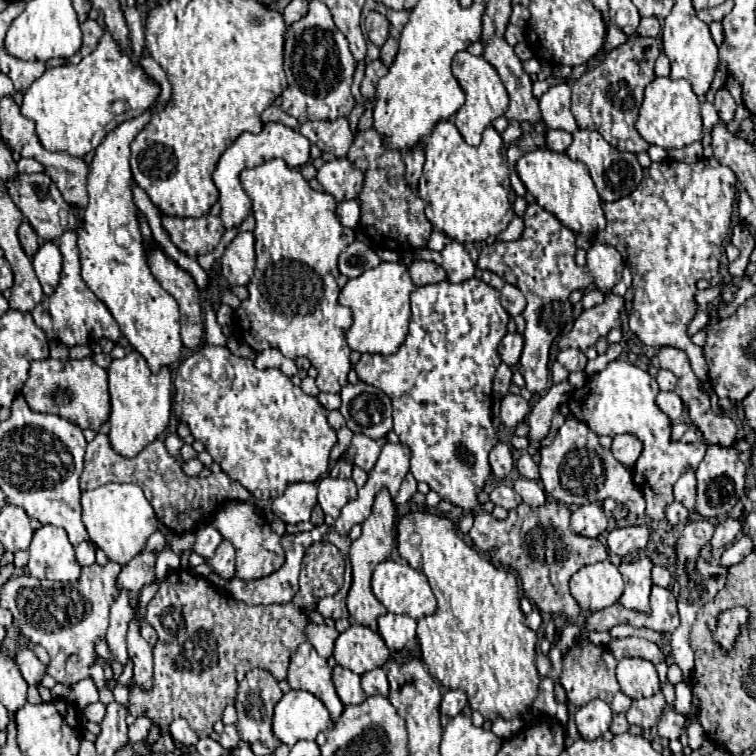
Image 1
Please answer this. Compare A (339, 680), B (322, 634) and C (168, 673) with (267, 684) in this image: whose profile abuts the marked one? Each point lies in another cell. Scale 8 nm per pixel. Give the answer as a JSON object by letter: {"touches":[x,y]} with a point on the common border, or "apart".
{"A":"apart","B":"apart","C":{"touches":[249,671]}}

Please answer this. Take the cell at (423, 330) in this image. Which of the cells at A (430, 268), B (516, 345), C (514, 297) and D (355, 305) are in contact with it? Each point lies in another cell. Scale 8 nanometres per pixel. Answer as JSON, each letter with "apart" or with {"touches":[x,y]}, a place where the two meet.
{"A":{"touches":[431,283]},"B":{"touches":[498,347]},"C":{"touches":[502,305]},"D":{"touches":[405,334]}}

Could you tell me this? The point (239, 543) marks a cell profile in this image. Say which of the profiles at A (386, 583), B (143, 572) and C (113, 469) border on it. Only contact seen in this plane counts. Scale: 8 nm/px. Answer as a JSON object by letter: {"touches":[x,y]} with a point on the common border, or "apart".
{"A":"apart","B":"apart","C":{"touches":[226,503]}}

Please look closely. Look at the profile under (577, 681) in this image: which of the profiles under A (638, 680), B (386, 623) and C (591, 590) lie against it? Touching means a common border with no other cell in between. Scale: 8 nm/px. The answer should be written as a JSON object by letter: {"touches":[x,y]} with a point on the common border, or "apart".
{"A":{"touches":[616,676]},"B":"apart","C":"apart"}

